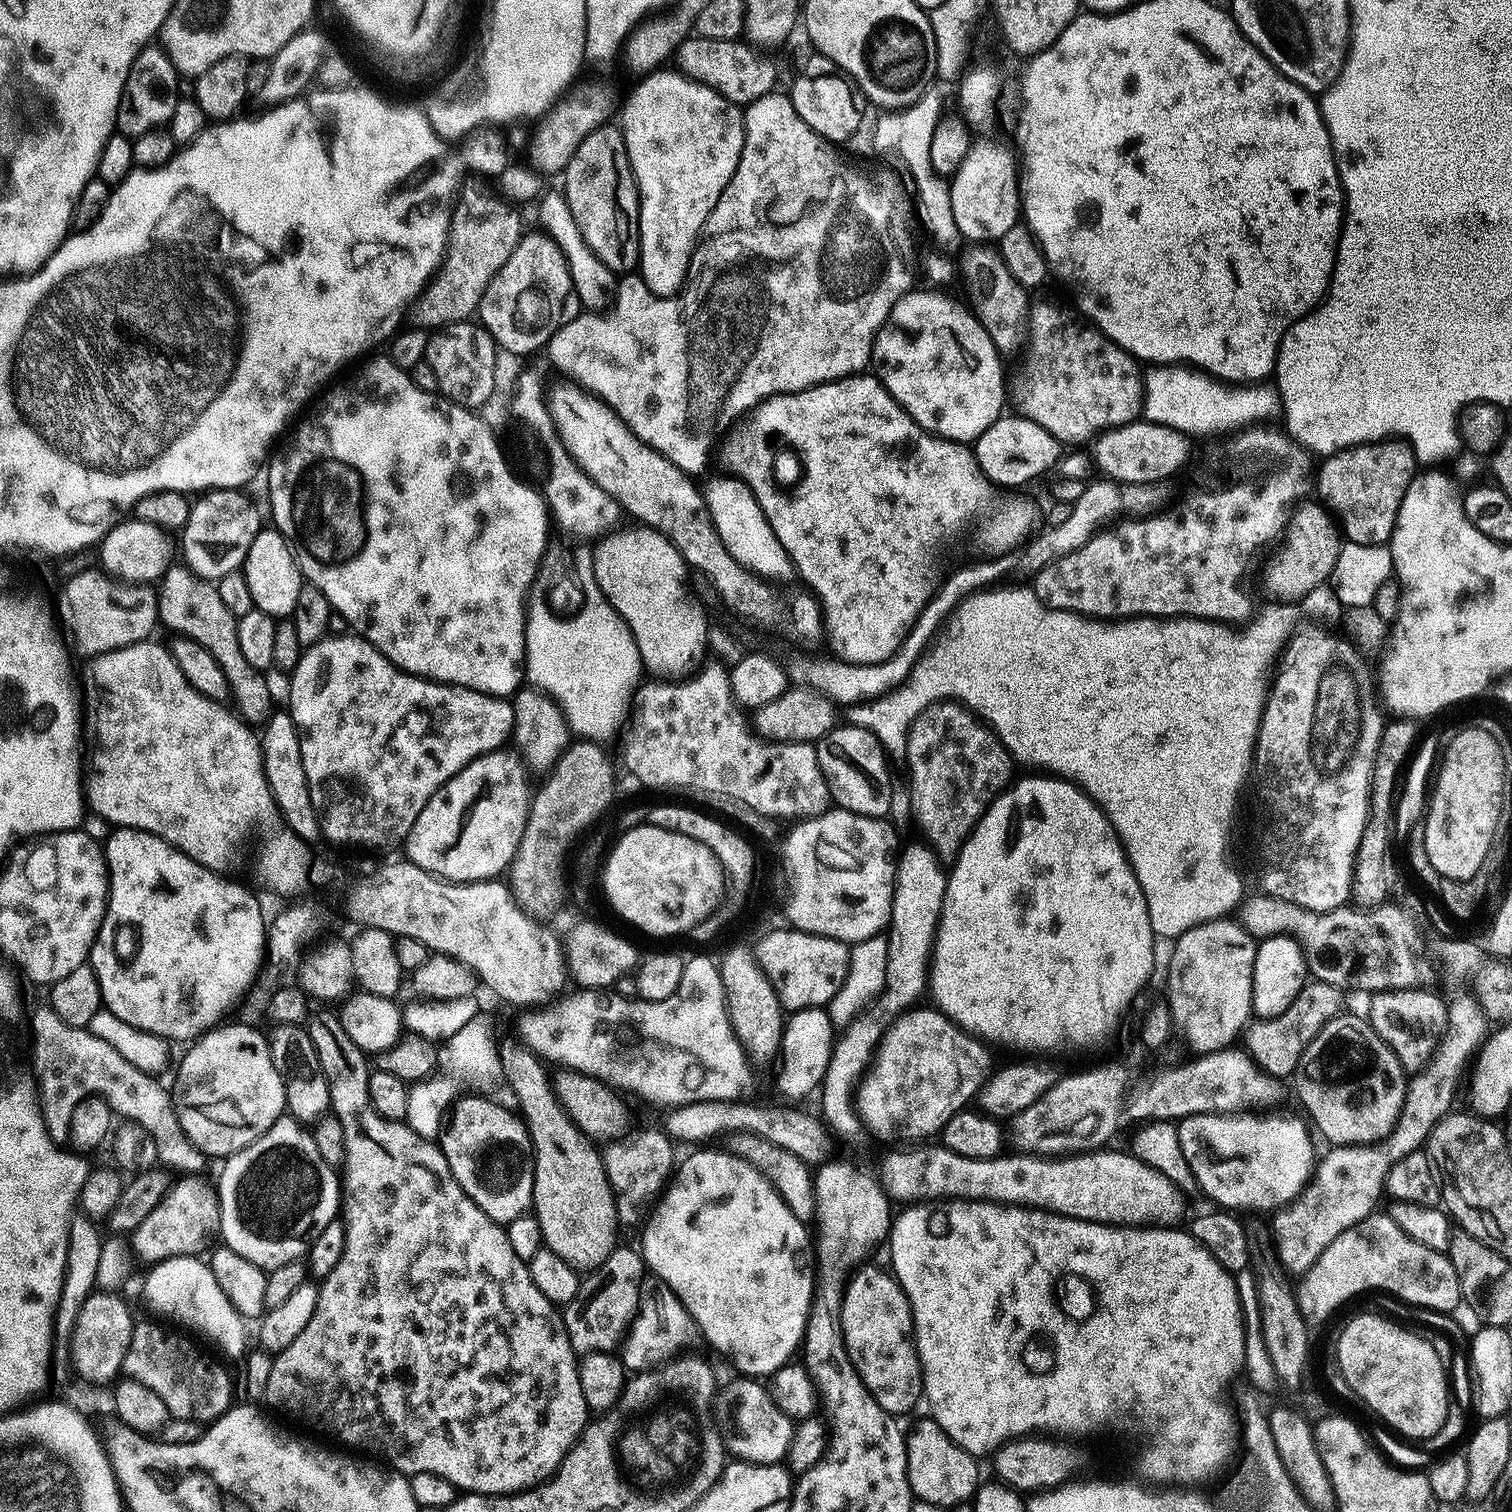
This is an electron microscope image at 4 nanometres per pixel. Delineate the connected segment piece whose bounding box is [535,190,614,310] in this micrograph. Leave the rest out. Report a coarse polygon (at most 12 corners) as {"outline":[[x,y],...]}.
{"outline":[[545,191],[536,216],[560,248],[575,299],[603,309],[614,273],[592,253],[563,191]]}

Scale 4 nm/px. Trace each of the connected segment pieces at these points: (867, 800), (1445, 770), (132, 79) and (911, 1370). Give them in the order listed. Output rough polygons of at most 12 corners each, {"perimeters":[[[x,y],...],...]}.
{"perimeters":[[[837,726],[815,741],[830,796],[887,817],[892,780],[871,728]],[[1483,726],[1443,749],[1422,820],[1443,879],[1478,874],[1506,797]],[[163,47],[130,66],[114,128],[135,138],[167,125],[182,80]],[[860,1268],[841,1298],[844,1349],[885,1414],[924,1396],[912,1308]]]}

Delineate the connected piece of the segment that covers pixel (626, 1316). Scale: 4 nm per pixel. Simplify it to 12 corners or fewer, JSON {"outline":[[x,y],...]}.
{"outline":[[617,1246],[580,1316],[563,1309],[577,1354],[611,1353],[642,1308],[646,1265]]}

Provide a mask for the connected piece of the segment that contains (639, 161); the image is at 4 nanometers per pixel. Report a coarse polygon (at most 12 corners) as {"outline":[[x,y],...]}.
{"outline":[[679,70],[624,100],[638,275],[688,279],[738,166],[741,109]]}

